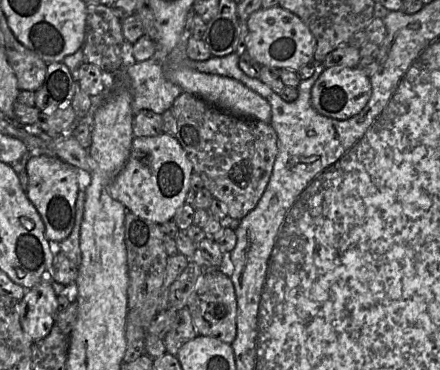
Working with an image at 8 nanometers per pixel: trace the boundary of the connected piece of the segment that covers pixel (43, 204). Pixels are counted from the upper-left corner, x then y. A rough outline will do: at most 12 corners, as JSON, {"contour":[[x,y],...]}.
{"contour":[[56,156],[27,162],[27,197],[55,246],[74,226],[78,168]]}

